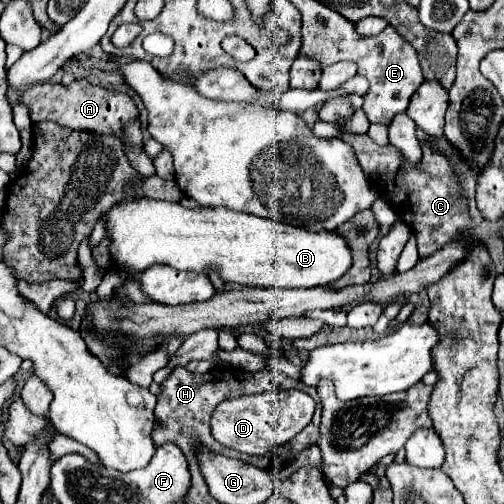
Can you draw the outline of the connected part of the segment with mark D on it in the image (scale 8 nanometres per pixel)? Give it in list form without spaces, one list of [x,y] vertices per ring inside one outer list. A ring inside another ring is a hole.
[[[279,390],[271,394],[241,396],[221,402],[211,418],[211,434],[225,448],[245,454],[267,454],[275,446],[287,444],[295,438],[313,418],[315,400],[301,390]]]

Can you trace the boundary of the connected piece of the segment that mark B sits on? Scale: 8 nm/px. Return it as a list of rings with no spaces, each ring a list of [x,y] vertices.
[[[135,198],[107,210],[105,228],[111,236],[111,258],[127,272],[141,272],[153,264],[169,264],[177,270],[195,272],[207,272],[217,266],[221,270],[221,278],[233,284],[261,288],[315,288],[337,282],[353,264],[351,246],[337,230],[309,230],[227,208],[187,210],[181,204],[165,200]]]

